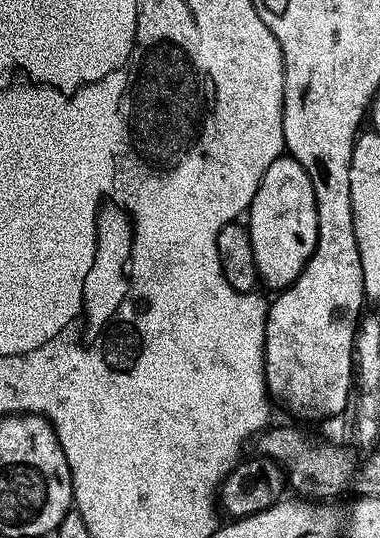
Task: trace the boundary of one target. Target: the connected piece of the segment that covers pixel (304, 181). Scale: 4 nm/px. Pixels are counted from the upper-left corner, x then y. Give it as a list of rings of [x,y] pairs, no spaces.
[[[283,157],[274,162],[272,169],[264,173],[248,212],[248,230],[258,278],[264,284],[281,293],[293,285],[304,273],[308,261],[314,256],[318,244],[318,206],[316,189],[312,189],[312,177],[304,173],[300,161]]]

